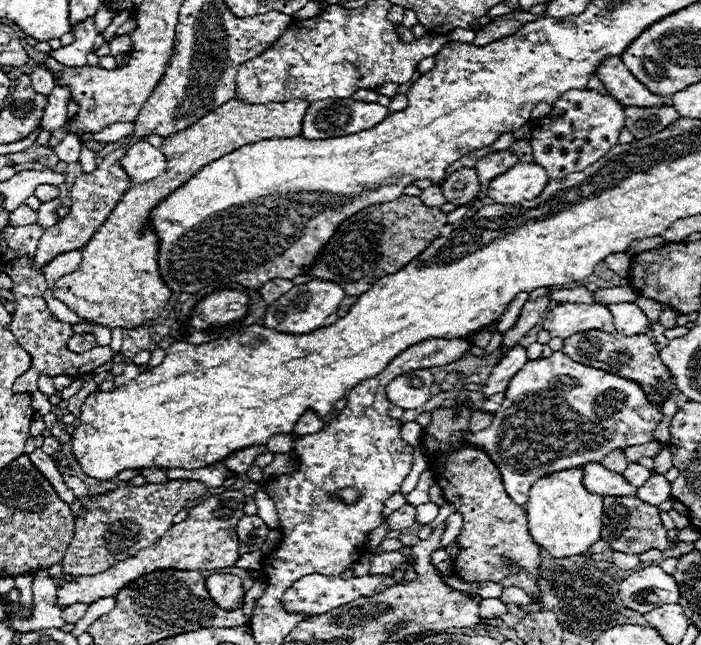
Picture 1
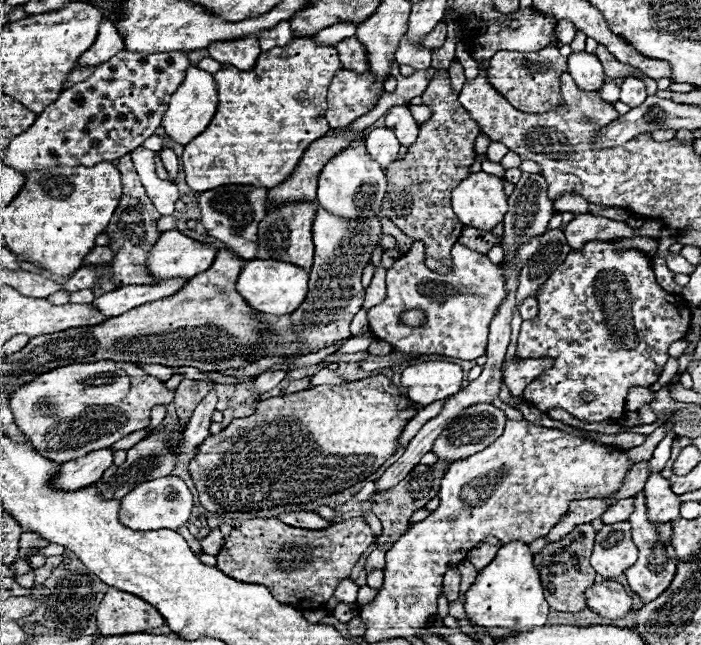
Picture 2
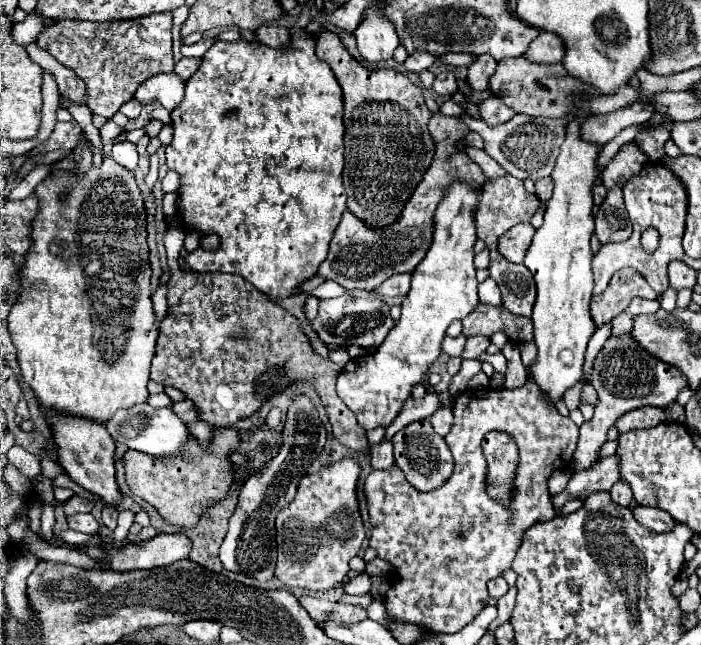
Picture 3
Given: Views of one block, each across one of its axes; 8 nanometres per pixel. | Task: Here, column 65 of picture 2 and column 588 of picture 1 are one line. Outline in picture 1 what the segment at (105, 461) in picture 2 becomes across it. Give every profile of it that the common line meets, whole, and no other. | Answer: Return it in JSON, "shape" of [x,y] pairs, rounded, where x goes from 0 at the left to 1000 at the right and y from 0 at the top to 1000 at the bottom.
{"shape":[[[839,716],[833,722],[833,753],[845,760],[845,766],[856,766],[859,772],[876,766],[876,769],[907,769],[910,757],[896,750],[887,735],[879,735],[873,729],[864,729],[853,716]]]}

